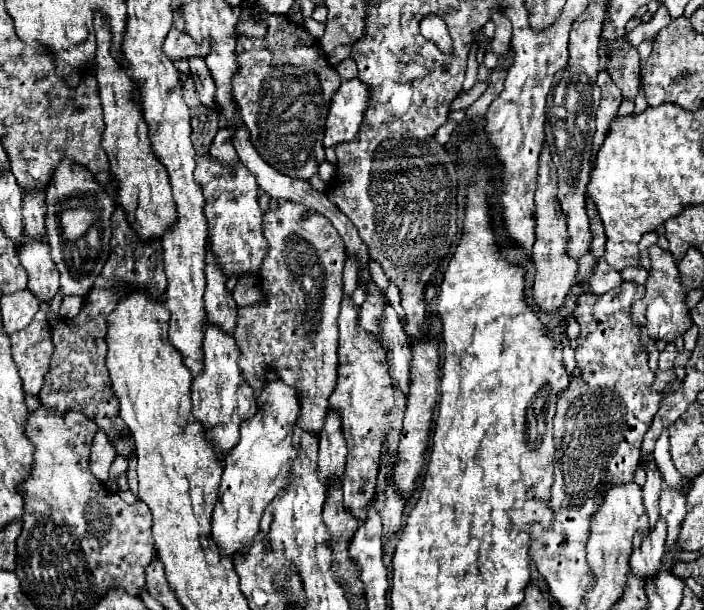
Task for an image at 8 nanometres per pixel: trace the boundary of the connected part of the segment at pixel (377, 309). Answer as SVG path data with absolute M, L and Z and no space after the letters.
M370 283L368 297L366 297L364 305L360 307L360 325L364 331L378 335L378 319L382 317L382 307L384 307L382 291L374 283Z

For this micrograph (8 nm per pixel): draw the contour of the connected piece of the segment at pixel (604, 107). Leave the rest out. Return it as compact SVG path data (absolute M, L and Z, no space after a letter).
M608 73L598 75L598 87L602 89L602 101L600 101L598 111L596 111L596 133L594 133L594 141L592 141L592 153L594 155L592 155L592 161L590 161L592 165L594 165L594 159L596 159L596 153L598 153L600 145L604 143L604 137L608 135L610 123L616 117L620 101L622 101L622 93L614 85L612 77L608 77Z

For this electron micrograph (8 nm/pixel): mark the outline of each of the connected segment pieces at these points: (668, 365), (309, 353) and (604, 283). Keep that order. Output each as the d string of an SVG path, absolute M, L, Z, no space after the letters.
M668 343L666 349L660 353L660 369L672 369L676 355L678 355L678 351L676 351L674 343Z
M284 199L274 213L264 215L264 237L270 245L260 273L266 301L238 309L234 335L240 349L238 365L256 393L262 391L270 369L286 385L296 387L302 405L298 427L318 435L330 409L328 397L336 387L336 317L344 297L344 241L324 215Z
M600 259L598 265L596 265L594 275L590 277L588 289L590 289L592 293L596 293L596 295L602 295L602 293L608 293L608 291L612 291L616 285L622 285L622 283L624 283L624 279L622 279L620 271L612 269L604 259Z

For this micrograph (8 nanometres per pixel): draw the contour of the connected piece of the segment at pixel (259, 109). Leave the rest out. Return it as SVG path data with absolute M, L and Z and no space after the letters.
M260 14L260 20L267 25L267 33L261 38L240 37L236 41L236 57L240 63L240 73L232 79L232 95L242 111L242 119L250 129L250 141L270 163L276 171L308 181L312 175L318 173L318 165L324 161L324 123L328 115L328 105L336 89L340 87L342 79L336 69L330 69L324 51L320 49L318 41L310 37L310 33L288 21L282 15Z

